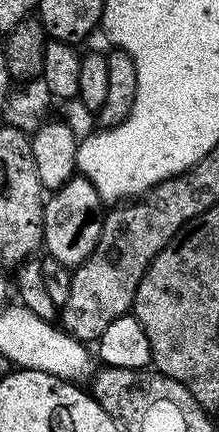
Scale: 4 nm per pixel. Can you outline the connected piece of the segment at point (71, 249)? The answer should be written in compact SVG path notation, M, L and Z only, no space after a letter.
M82 177L69 180L64 187L50 192L49 198L43 204L43 247L50 258L61 261L61 265L72 269L80 267L93 253L97 241L101 237L105 204L91 182Z

